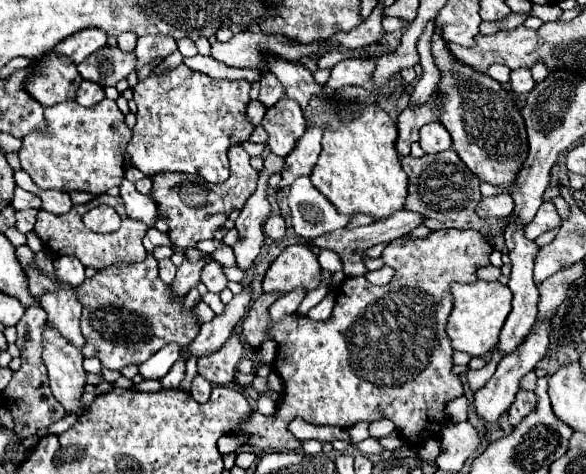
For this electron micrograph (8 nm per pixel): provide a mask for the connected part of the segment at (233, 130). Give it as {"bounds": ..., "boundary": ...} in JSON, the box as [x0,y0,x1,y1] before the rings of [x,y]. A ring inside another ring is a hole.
{"bounds":[127,65,255,183],"boundary":[[[187,65],[151,73],[133,89],[137,103],[137,125],[127,145],[131,163],[147,177],[163,171],[201,175],[209,183],[229,177],[227,149],[251,137],[255,125],[247,119],[251,85],[247,81],[211,79]]]}

